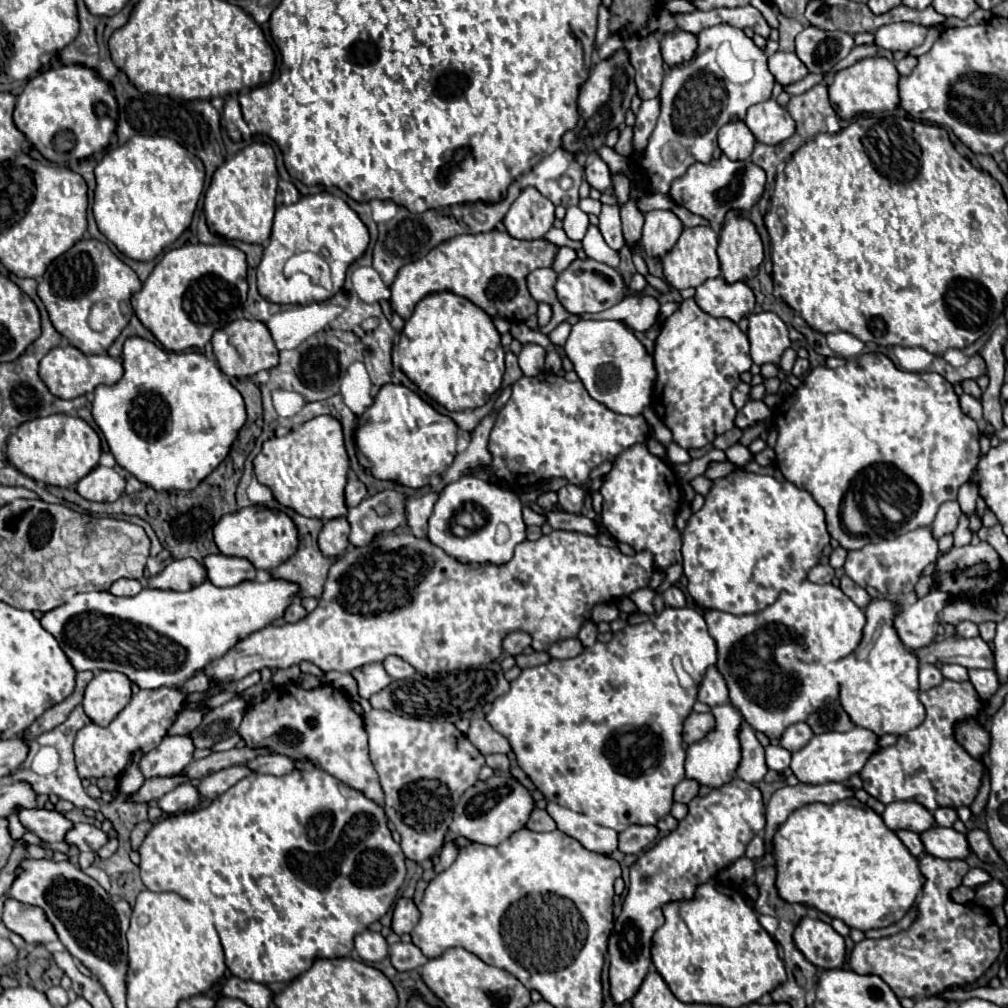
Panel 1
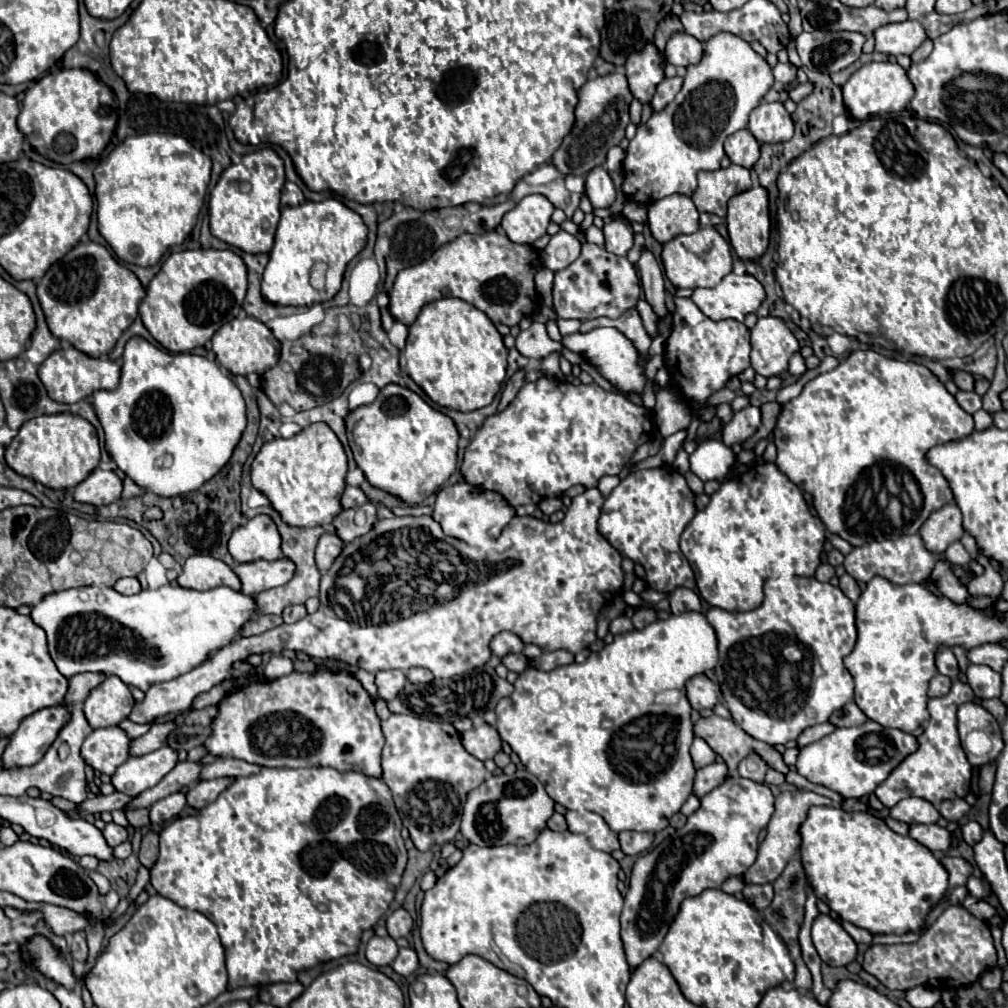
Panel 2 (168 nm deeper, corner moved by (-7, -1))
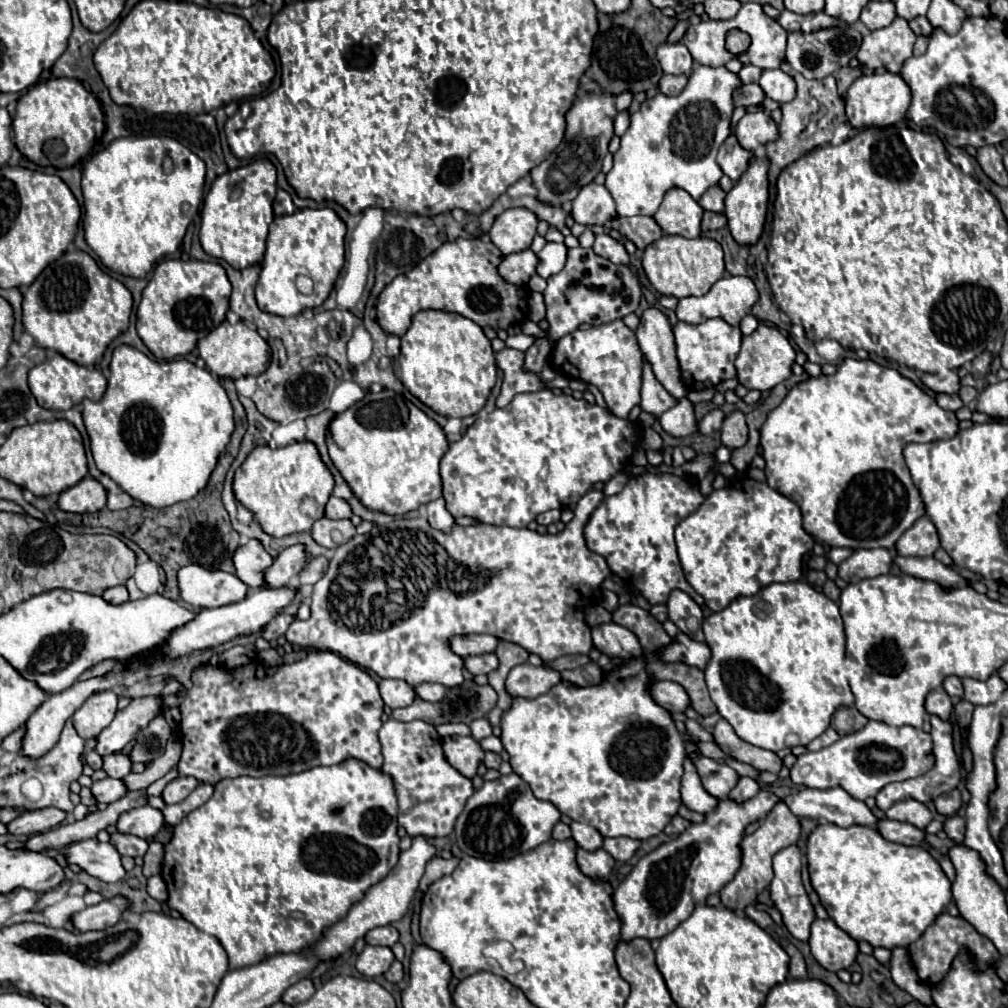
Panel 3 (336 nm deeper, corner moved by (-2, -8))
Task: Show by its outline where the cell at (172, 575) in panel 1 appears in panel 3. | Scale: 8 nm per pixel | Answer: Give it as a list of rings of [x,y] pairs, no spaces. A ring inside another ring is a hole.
[[[197,564],[179,570],[181,600],[197,608],[219,608],[241,602],[247,596],[247,586],[229,572],[207,570]]]

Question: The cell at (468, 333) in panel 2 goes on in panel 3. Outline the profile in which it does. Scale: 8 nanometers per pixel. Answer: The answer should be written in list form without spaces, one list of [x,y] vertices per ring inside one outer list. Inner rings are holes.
[[[421,310],[401,338],[401,382],[425,406],[441,416],[465,418],[477,414],[497,380],[497,360],[481,326],[465,316],[443,310]]]

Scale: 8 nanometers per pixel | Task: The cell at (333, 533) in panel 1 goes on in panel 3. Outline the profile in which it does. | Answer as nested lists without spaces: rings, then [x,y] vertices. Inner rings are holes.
[[[315,556],[309,560],[309,564],[299,572],[299,582],[301,584],[315,584],[319,582],[325,572],[327,572],[327,566],[329,566],[329,560],[325,556]]]

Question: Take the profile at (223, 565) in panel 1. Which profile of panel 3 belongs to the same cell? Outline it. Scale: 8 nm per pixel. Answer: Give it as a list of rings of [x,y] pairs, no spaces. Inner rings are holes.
[[[291,546],[287,550],[283,550],[275,562],[263,572],[263,580],[267,588],[285,588],[289,586],[295,576],[303,570],[303,566],[307,564],[309,556],[303,550],[303,546]]]

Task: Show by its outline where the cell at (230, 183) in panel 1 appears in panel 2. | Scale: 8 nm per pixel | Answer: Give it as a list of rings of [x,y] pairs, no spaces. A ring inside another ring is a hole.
[[[270,147],[244,155],[238,165],[222,171],[216,187],[210,191],[210,233],[246,253],[268,253],[280,219],[280,191],[284,183],[284,163]]]

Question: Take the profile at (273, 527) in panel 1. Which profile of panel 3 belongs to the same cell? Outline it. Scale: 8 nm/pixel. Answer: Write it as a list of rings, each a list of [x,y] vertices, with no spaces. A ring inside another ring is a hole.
[[[249,540],[247,544],[241,544],[237,548],[237,552],[233,554],[233,564],[239,580],[243,580],[251,588],[261,588],[261,574],[273,564],[273,556],[265,552],[259,540]]]

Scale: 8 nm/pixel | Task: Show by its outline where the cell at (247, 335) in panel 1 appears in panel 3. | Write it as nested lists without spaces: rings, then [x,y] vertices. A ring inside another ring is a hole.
[[[227,320],[221,326],[217,326],[213,332],[209,332],[205,338],[201,338],[197,348],[209,372],[231,380],[237,380],[241,376],[259,376],[269,366],[269,356],[271,356],[269,344],[257,334],[257,330],[249,328],[243,322],[229,324]]]

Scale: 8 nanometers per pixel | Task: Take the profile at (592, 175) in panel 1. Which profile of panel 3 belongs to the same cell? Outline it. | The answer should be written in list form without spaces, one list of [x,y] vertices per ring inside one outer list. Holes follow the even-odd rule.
[[[587,184],[581,188],[579,196],[573,200],[573,210],[571,210],[575,222],[593,226],[593,224],[607,224],[617,216],[615,212],[615,202],[605,186],[599,184]]]

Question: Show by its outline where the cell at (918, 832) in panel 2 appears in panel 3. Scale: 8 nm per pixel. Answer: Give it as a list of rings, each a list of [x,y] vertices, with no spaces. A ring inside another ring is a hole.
[[[883,818],[883,820],[879,820],[877,830],[883,838],[903,844],[903,846],[923,846],[923,842],[925,842],[925,830],[913,828],[911,824],[905,824],[905,822]]]

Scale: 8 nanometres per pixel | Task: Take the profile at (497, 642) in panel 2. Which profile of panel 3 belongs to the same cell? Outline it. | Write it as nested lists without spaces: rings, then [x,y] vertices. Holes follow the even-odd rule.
[[[481,634],[481,636],[457,636],[451,640],[451,650],[459,656],[481,656],[485,652],[495,652],[497,650],[497,644],[499,644],[499,638],[495,636],[487,636],[487,634]]]

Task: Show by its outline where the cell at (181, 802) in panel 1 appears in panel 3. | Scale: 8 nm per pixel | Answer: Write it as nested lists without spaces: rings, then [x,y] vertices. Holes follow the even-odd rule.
[[[141,806],[121,814],[117,822],[117,830],[125,834],[133,834],[139,838],[153,838],[165,824],[163,812],[153,806]]]

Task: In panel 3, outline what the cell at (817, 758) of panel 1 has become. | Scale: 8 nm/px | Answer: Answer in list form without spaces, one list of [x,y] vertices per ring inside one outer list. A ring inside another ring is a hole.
[[[869,720],[859,732],[847,734],[827,748],[817,752],[805,752],[791,768],[793,784],[807,788],[843,788],[855,800],[867,800],[875,796],[889,782],[921,776],[933,766],[931,736],[911,726],[887,726],[883,722]]]

